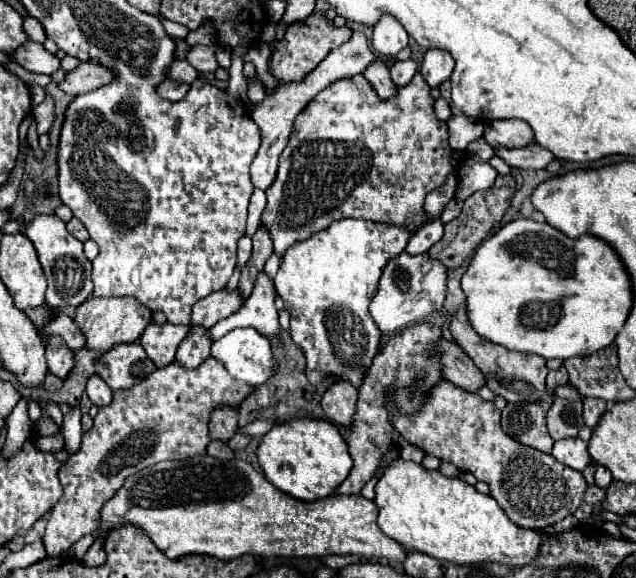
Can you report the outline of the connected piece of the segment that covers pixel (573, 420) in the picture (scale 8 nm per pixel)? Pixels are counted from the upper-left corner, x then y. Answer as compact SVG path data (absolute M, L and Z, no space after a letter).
M556 398L546 414L546 420L548 420L548 432L554 440L574 438L578 436L578 430L584 426L582 402Z

